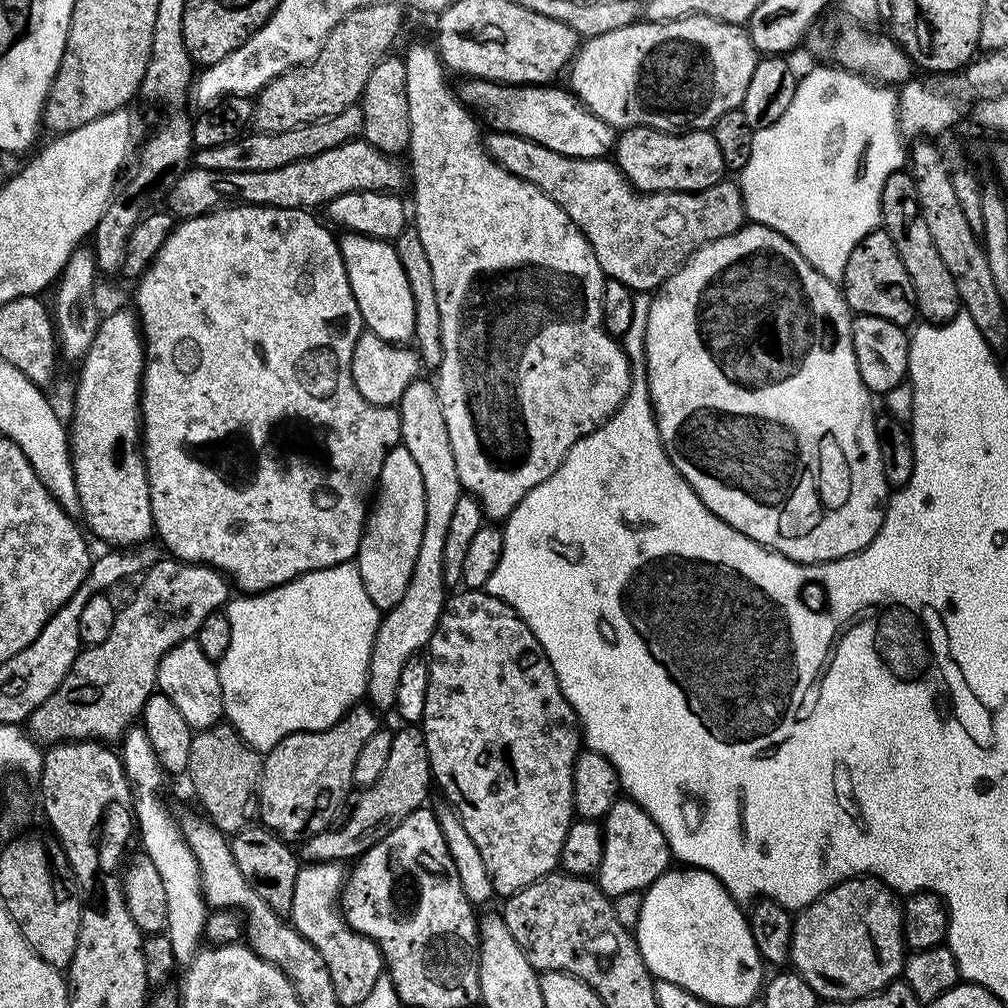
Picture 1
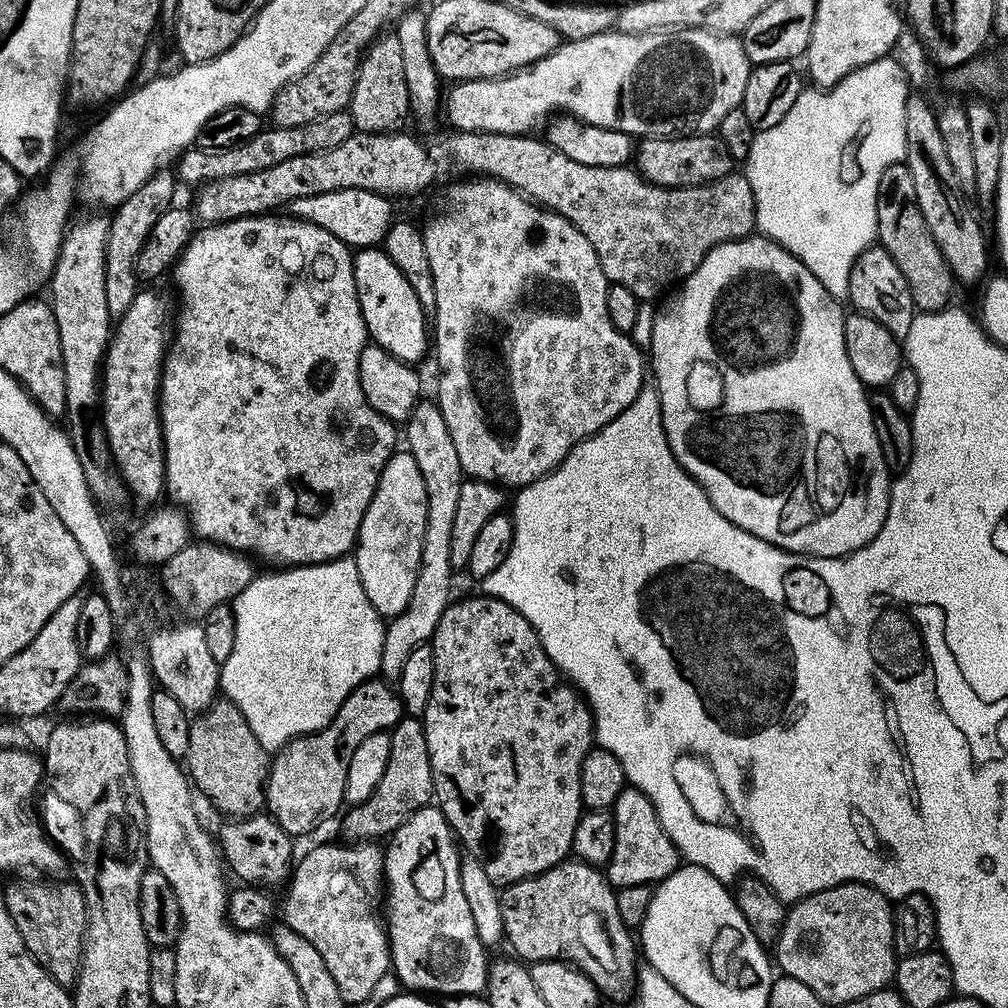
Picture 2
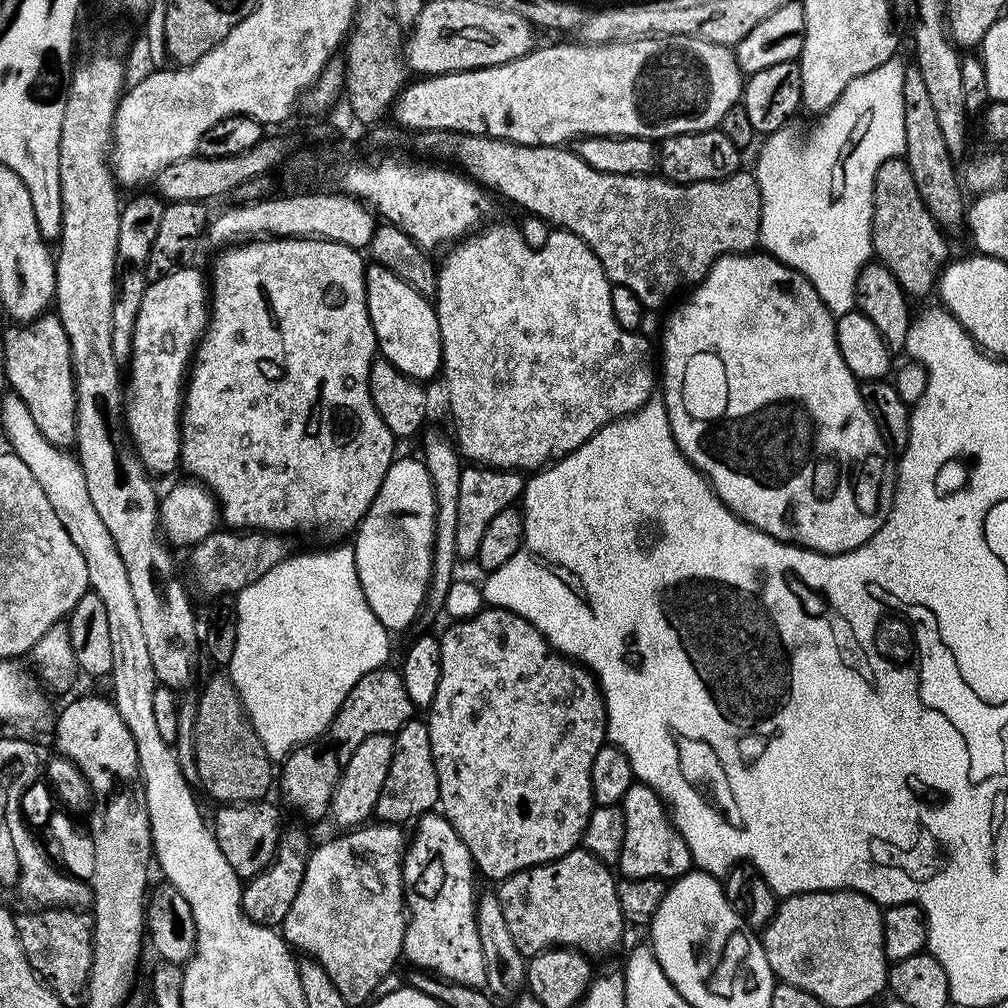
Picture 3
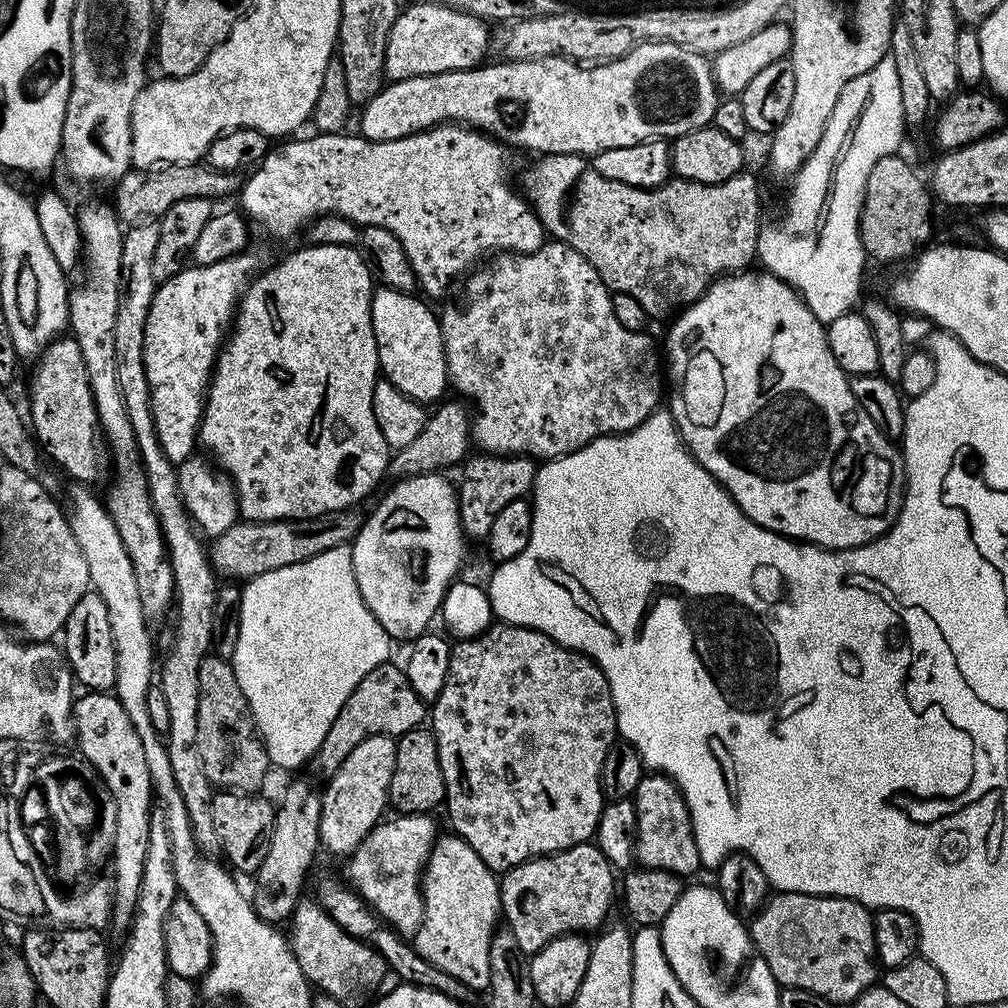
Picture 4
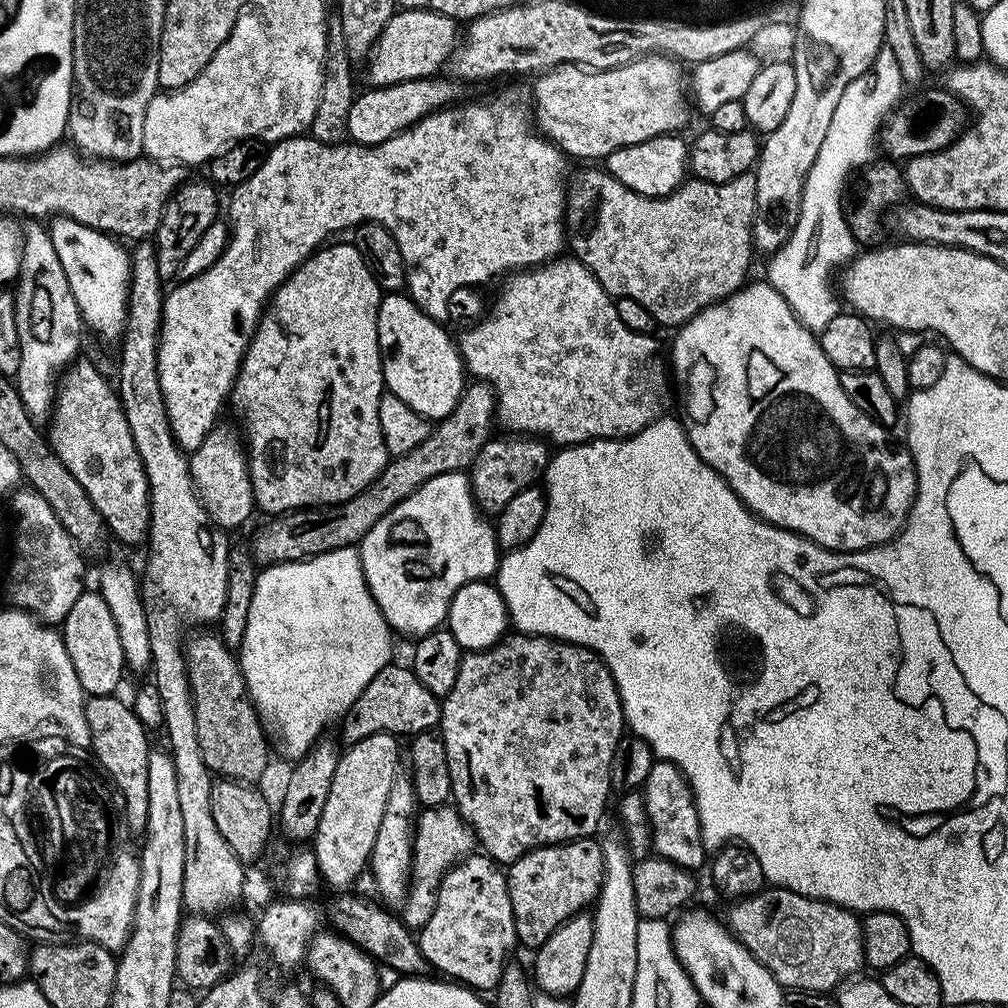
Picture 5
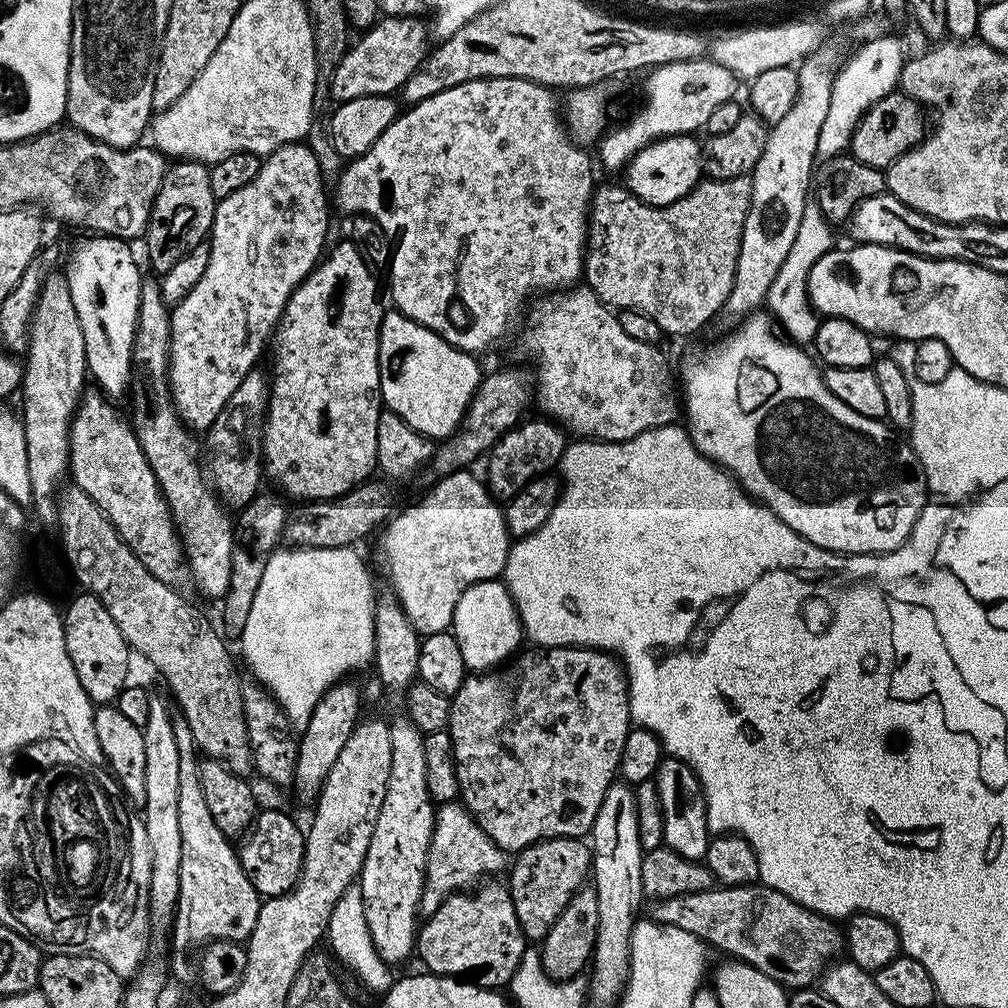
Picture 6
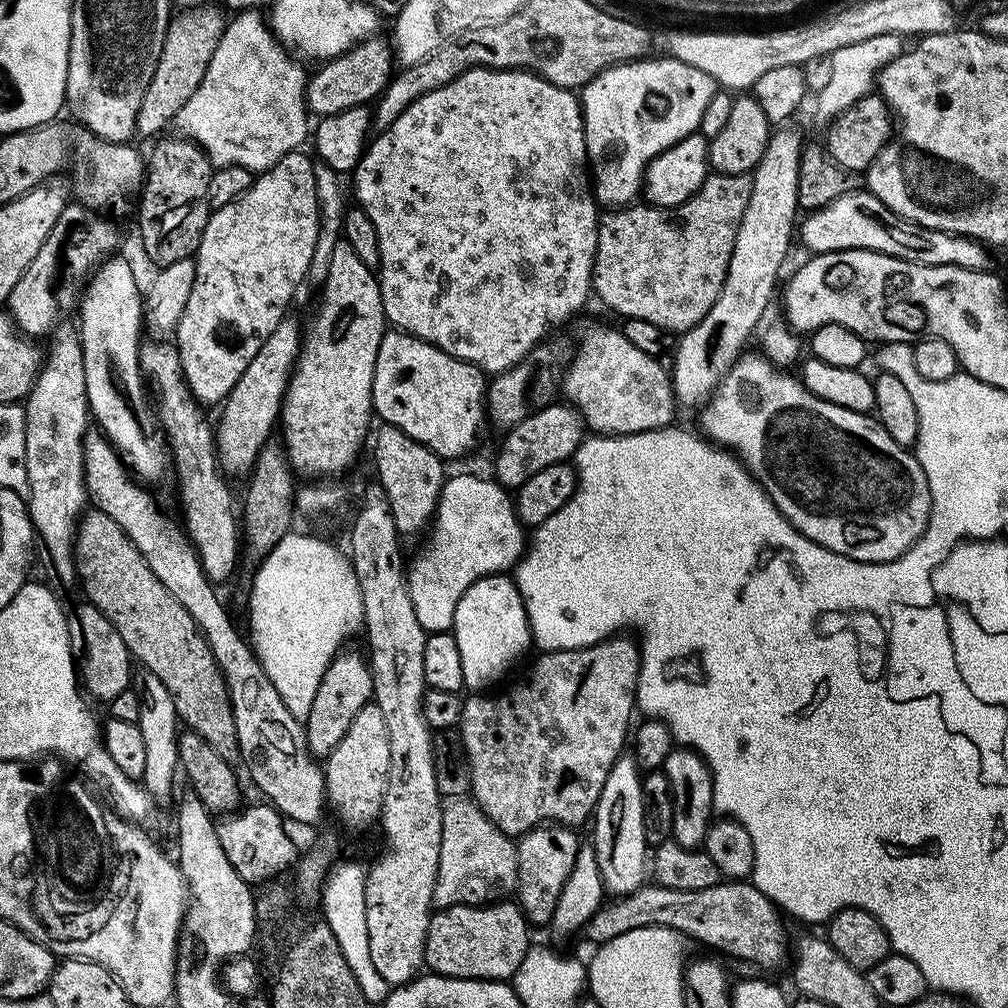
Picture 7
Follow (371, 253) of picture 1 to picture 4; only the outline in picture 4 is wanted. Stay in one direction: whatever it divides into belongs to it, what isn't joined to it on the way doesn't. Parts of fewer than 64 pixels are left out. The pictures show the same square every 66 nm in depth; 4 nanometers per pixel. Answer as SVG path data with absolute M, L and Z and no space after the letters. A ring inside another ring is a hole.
M377 287L372 293L372 325L383 379L398 386L412 400L428 406L431 400L439 401L443 392L449 391L450 381L440 321L437 313L432 313L423 302L416 294Z

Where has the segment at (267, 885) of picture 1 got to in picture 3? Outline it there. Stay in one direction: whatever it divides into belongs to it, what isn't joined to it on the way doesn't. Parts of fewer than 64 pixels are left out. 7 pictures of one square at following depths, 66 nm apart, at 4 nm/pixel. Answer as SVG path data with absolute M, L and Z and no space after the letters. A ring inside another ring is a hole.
M267 799L251 800L245 804L220 804L216 817L211 817L210 824L216 834L218 850L222 850L226 862L242 878L257 876L267 868L276 857L276 847L280 844L280 812Z

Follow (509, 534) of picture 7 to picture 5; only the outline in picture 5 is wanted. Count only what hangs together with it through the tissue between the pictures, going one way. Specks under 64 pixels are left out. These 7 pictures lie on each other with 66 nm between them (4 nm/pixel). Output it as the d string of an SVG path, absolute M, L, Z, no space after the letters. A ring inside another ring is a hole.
M464 472L438 474L434 478L430 478L430 482L422 482L422 486L418 486L418 490L414 490L414 494L402 498L402 502L395 504L382 518L378 518L378 522L374 522L374 526L370 526L370 530L359 542L358 551L362 562L362 574L366 578L366 586L374 598L378 610L383 614L384 621L393 633L401 632L404 636L412 636L411 638L425 636L426 633L434 632L441 627L448 619L450 602L456 591L475 580L487 581L489 578L495 577L497 567L502 559L501 549L496 543L495 527L485 519L480 509L476 507L476 501L472 498L472 481Z

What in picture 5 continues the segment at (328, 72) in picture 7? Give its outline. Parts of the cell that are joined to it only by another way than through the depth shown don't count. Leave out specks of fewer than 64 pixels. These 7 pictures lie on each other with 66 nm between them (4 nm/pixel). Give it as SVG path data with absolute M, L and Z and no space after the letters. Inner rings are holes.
M405 8L386 22L386 30L372 46L367 57L368 84L374 88L385 88L407 80L423 80L437 75L447 65L458 43L457 21L449 16L431 12L428 8Z

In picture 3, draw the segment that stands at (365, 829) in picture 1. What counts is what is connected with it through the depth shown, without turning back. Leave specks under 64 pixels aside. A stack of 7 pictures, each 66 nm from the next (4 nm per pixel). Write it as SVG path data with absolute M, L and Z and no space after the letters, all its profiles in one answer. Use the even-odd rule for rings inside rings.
M413 718L401 726L394 736L396 745L390 762L390 770L386 774L386 783L382 786L382 794L378 794L378 802L374 813L377 821L397 826L407 825L415 821L425 812L437 807L440 791L438 790L438 770L434 770L434 754L430 750L430 730L423 719Z

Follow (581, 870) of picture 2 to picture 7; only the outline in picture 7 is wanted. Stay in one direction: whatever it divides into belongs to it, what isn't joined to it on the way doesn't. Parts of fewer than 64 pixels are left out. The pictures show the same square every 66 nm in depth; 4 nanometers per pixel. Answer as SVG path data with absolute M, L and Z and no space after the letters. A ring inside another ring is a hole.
M555 822L539 824L516 840L516 853L518 854L518 878L514 885L517 892L518 903L527 919L533 925L547 925L554 914L554 906L558 902L558 894L562 894L562 886L566 886L566 878L570 878L570 870L574 870L574 862L578 858L578 850L582 847L582 840L575 836L571 827Z

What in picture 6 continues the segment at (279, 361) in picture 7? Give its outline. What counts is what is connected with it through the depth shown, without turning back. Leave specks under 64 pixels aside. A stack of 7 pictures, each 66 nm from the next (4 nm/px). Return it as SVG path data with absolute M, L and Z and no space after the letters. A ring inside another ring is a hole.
M260 370L246 374L238 390L230 394L230 402L226 402L222 414L214 418L206 433L206 468L210 473L210 483L217 497L232 510L246 507L262 488L262 445L269 387L269 377L265 373L263 376Z

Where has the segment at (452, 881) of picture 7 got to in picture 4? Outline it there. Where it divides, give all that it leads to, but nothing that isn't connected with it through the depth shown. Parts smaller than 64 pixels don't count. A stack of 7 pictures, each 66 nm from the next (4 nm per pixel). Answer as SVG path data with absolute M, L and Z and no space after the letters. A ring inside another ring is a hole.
M409 812L407 814L393 815L393 820L389 818L381 819L370 834L351 852L347 857L344 872L347 883L353 888L364 901L372 907L373 912L380 917L383 923L389 928L395 928L399 936L405 938L415 937L416 931L422 926L424 917L424 894L422 891L422 873L428 855L432 852L432 846L437 839L436 824L431 819L431 815L422 812Z

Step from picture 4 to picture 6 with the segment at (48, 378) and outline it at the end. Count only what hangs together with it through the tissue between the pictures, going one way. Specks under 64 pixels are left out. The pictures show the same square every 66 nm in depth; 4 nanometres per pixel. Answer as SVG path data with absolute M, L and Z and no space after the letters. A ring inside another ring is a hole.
M99 390L85 391L80 398L80 405L72 415L70 426L70 480L75 487L86 490L90 498L98 505L98 510L106 514L106 518L118 530L122 542L134 550L140 558L142 566L154 574L162 582L173 586L188 584L190 573L184 558L184 547L180 545L180 535L176 532L176 524L168 510L168 503L158 486L158 478L154 470L150 470L150 462L146 462L146 454L142 454L142 446L136 437L136 431L127 419L120 417L120 412L115 408L113 401Z

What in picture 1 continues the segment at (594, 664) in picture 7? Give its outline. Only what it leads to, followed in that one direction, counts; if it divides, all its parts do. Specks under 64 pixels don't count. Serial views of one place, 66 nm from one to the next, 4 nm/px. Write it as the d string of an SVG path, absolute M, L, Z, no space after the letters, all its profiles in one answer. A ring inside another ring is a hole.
M460 590L457 596L447 597L444 613L440 616L438 626L426 645L426 652L430 657L430 686L426 690L422 727L426 738L428 765L432 767L432 779L435 787L440 787L441 794L448 799L445 801L462 818L466 834L474 838L474 846L478 846L478 854L482 854L482 863L486 865L486 874L490 874L493 893L497 897L507 898L543 876L549 876L557 871L562 854L562 838L566 838L566 830L570 830L574 819L572 767L582 751L582 732L578 727L576 712L564 696L556 672L552 669L552 663L548 661L544 647L538 642L528 623L516 615L506 601L490 595L487 590Z

